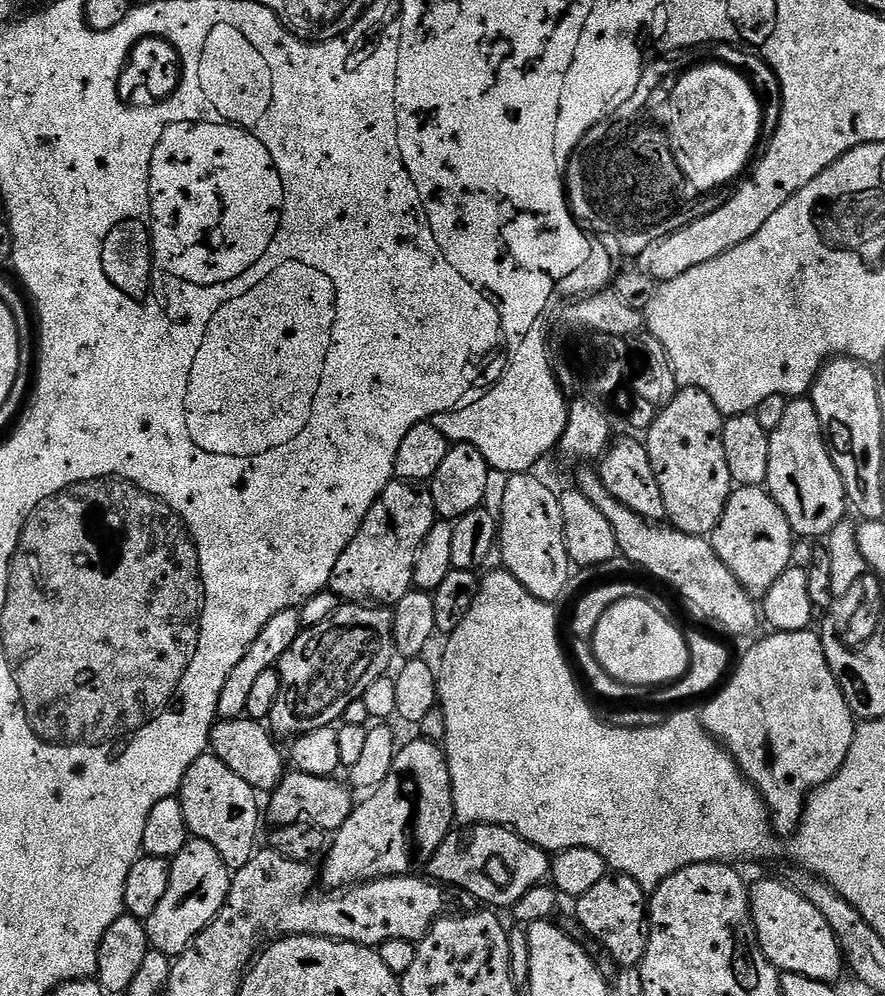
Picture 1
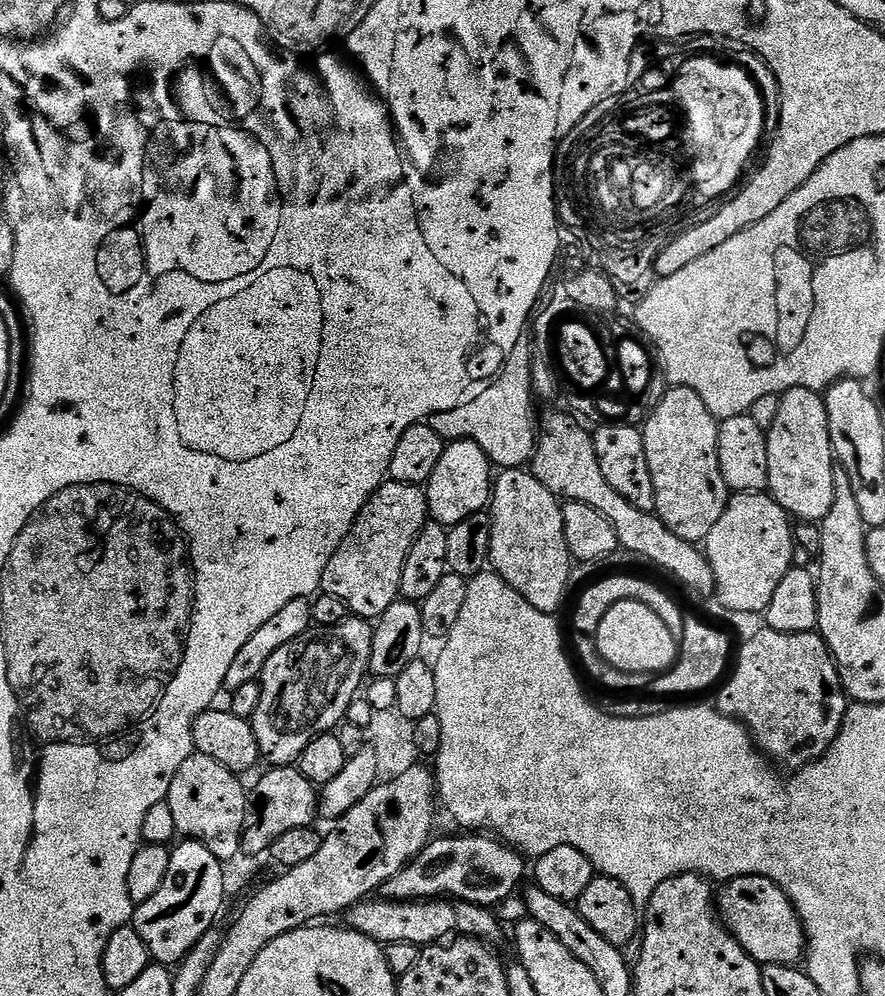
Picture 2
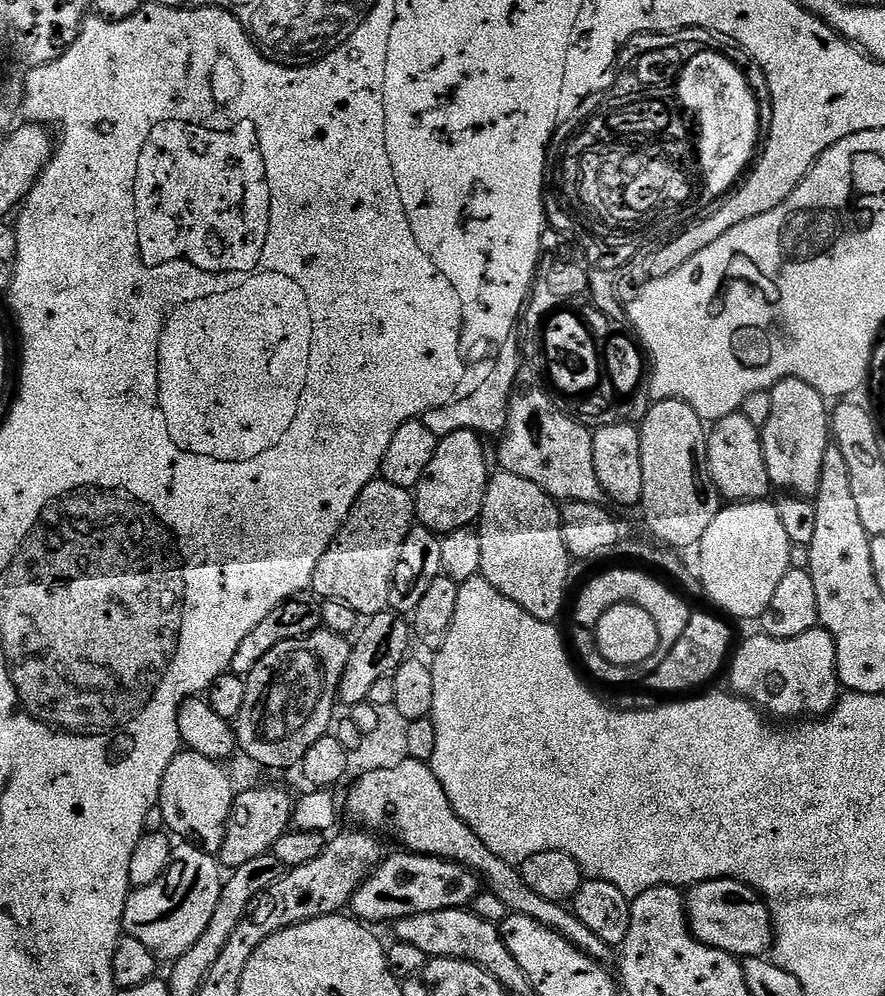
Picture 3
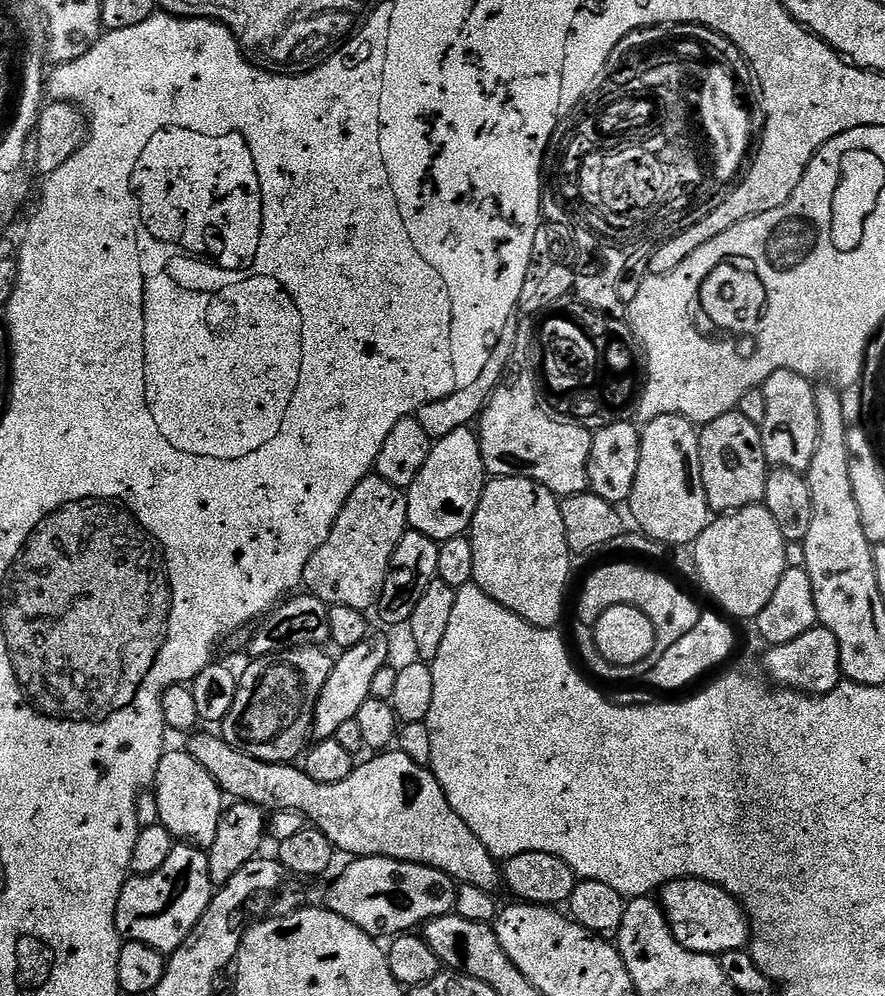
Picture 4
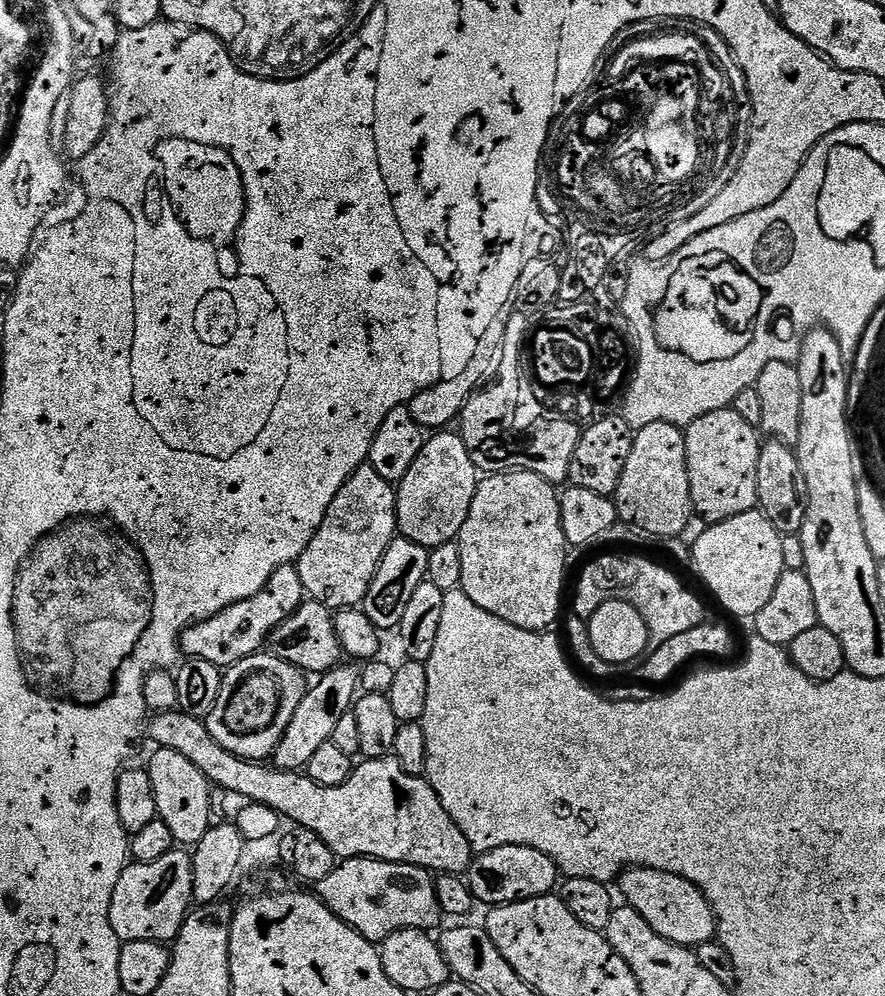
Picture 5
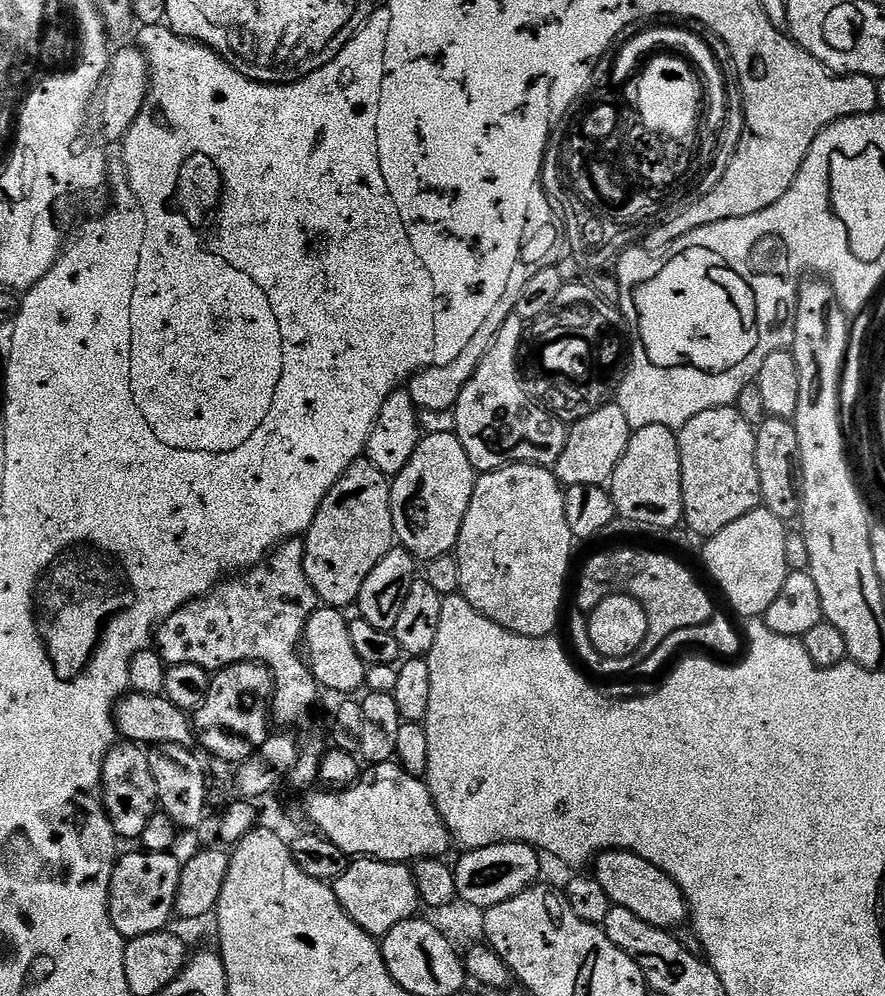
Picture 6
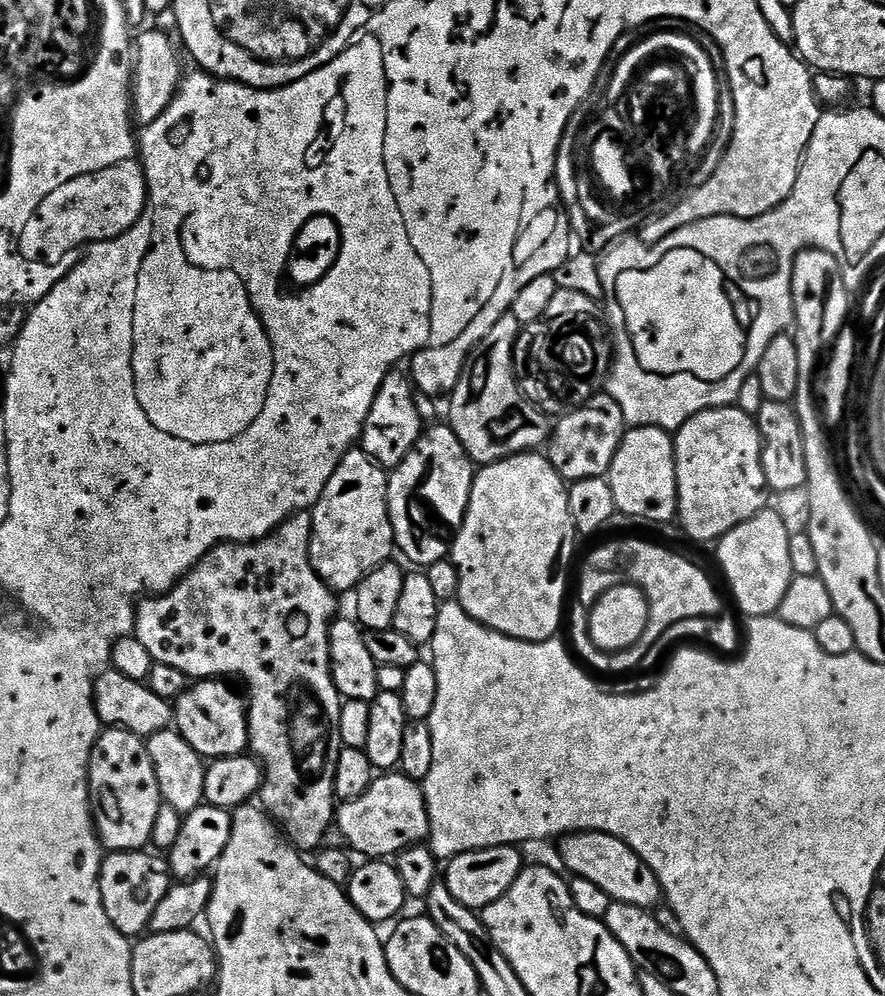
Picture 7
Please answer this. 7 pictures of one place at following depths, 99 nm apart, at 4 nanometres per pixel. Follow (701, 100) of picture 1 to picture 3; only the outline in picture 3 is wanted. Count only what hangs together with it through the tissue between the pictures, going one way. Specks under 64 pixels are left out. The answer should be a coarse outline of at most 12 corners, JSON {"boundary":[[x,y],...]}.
{"boundary":[[720,52],[679,87],[703,120],[703,171],[720,196],[755,157],[758,102]]}

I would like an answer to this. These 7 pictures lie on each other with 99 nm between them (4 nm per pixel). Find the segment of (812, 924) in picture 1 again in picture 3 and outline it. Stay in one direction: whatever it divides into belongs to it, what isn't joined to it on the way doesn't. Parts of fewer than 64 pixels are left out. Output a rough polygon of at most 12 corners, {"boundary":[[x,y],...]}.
{"boundary":[[737,880],[691,885],[698,942],[737,958],[772,947],[764,897]]}

